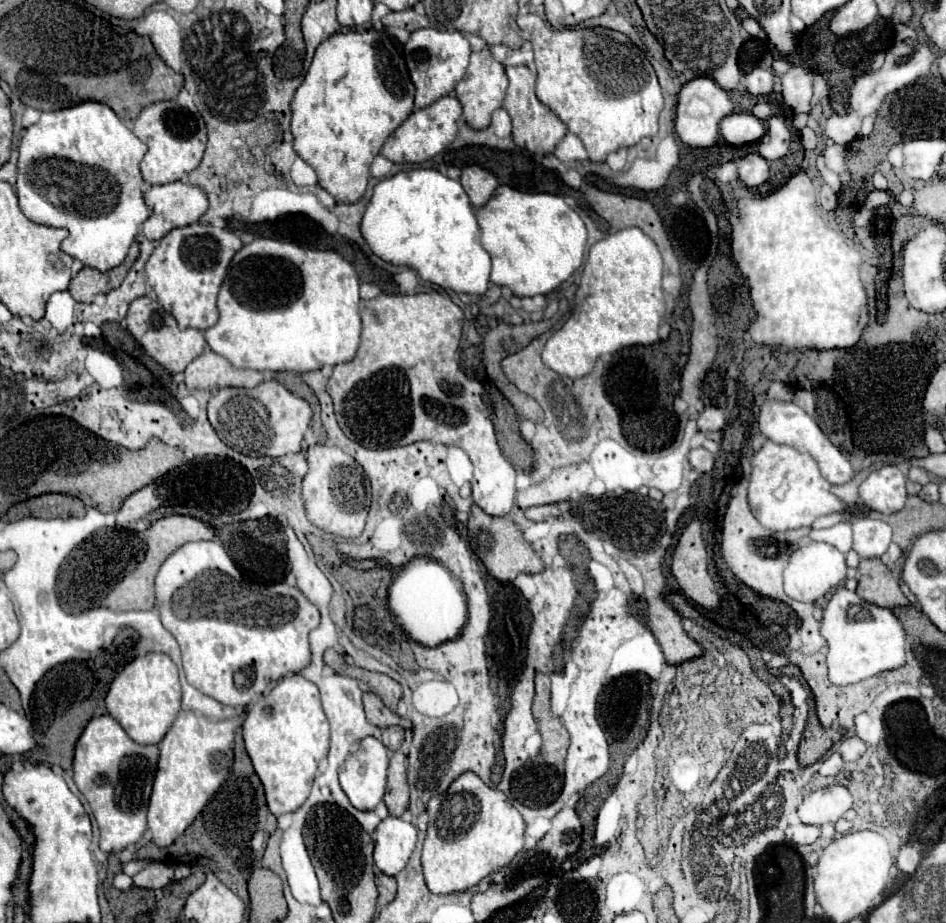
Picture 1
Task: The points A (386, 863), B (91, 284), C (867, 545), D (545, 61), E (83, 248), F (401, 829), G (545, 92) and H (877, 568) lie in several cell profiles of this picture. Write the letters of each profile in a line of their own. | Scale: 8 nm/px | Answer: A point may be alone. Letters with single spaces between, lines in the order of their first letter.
A F
B
C
D G
E
H

